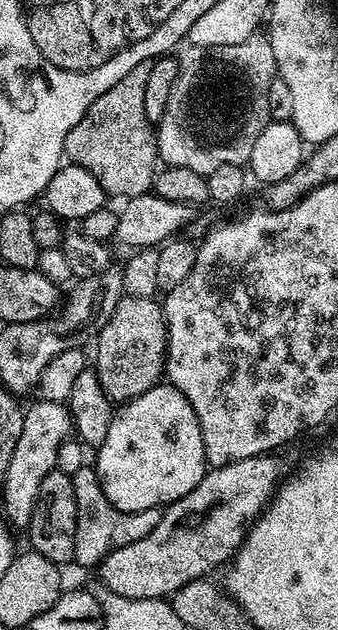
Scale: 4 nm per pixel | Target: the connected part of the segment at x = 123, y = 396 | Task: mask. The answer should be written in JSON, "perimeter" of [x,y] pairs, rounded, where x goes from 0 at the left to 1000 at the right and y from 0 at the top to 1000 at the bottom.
{"perimeter":[[[367,470],[293,525],[281,589],[302,616],[337,640],[376,640],[473,608],[491,586],[494,511],[479,484],[456,471]]]}

